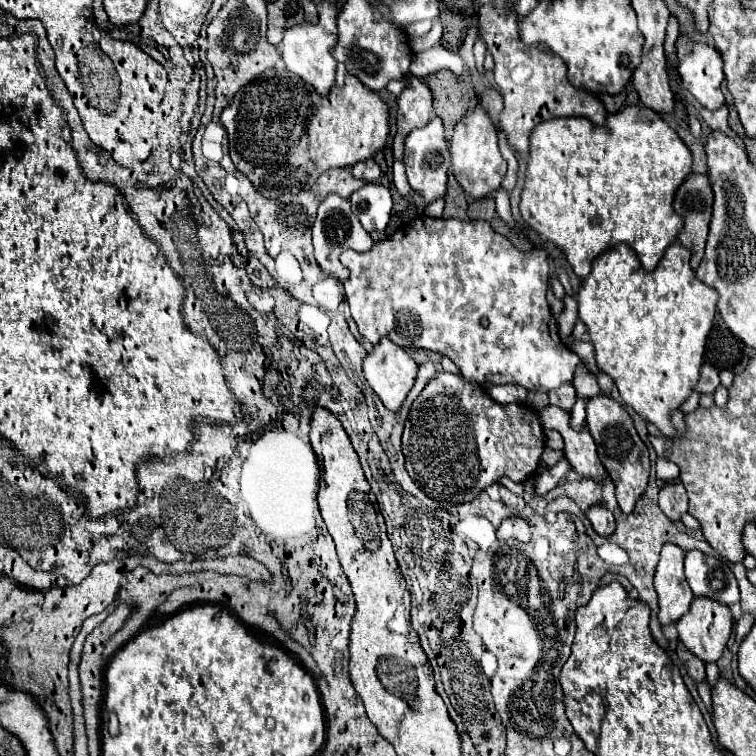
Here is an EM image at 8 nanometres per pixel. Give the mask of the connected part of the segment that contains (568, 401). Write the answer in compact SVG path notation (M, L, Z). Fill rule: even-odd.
M561 385L561 387L548 392L549 404L569 411L577 399L577 393L573 385Z

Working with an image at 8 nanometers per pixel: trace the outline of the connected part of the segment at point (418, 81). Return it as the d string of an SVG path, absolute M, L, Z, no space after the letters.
M411 73L405 77L409 81L409 87L405 87L397 97L397 133L393 139L395 159L403 159L403 143L407 133L415 127L425 127L433 113L433 95L427 87L427 81Z

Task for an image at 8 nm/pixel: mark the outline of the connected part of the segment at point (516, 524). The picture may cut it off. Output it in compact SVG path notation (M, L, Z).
M513 515L497 527L497 539L517 539L527 543L531 539L531 529L523 515Z

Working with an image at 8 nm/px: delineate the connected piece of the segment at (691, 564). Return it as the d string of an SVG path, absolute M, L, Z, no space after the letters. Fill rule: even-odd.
M689 551L685 555L685 577L695 597L707 597L723 605L739 601L737 579L721 559L703 555L701 551Z

